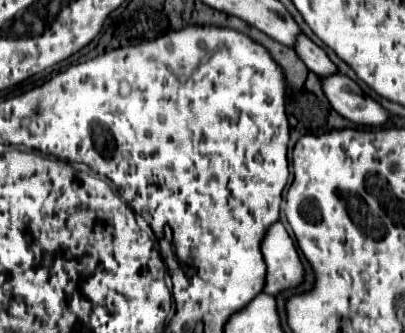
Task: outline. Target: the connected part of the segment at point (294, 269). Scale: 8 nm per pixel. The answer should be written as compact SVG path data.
M280 222L270 226L270 230L266 232L262 242L262 254L268 266L264 286L266 294L276 296L282 290L298 288L304 282L304 264L300 262L298 250Z

